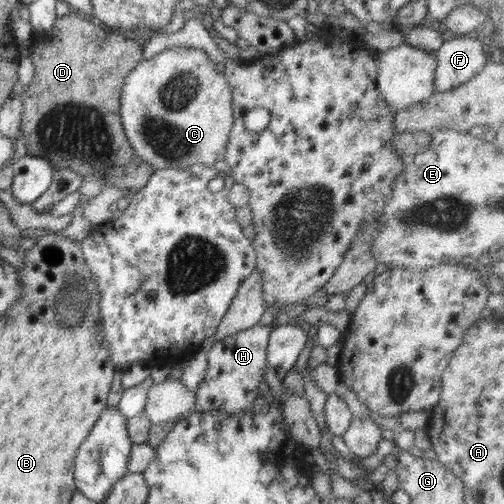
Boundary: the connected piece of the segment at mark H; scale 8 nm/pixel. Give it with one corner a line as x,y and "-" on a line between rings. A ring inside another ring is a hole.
256,324
253,328
234,332
220,342
216,342
207,353
208,369
200,381
196,394
195,409
202,412
222,412
226,416
236,416
250,410
260,396
260,384
268,372
266,350
269,344
271,326

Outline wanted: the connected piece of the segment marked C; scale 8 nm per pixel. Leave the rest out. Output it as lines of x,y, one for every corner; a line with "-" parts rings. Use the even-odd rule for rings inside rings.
174,46
152,59
144,58
125,79
120,105
122,127
128,142
136,155
155,170
196,164
212,167
216,160
224,160
233,124
232,92
219,66
214,65
202,50

